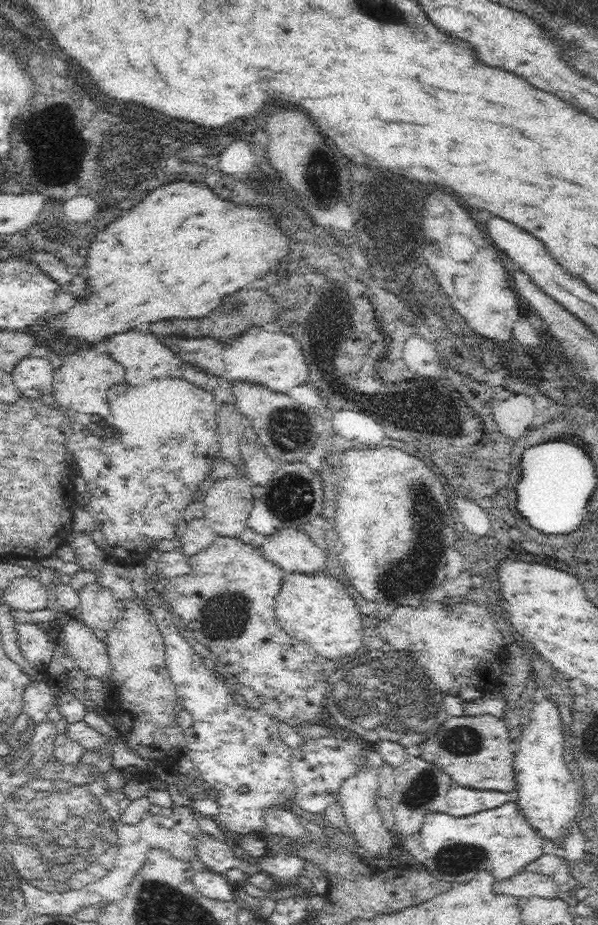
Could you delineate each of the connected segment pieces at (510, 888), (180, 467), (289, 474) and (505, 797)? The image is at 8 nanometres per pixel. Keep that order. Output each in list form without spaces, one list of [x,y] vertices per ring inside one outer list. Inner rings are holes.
[[[526,869],[506,880],[494,882],[494,892],[502,894],[512,894],[512,896],[541,896],[542,898],[554,898],[556,894],[556,883],[554,879],[542,873],[533,873]]]
[[[168,377],[162,378],[162,380],[152,380],[150,384],[144,384],[144,386],[126,386],[126,390],[122,394],[116,394],[116,386],[108,392],[108,404],[110,404],[110,412],[112,412],[112,426],[114,426],[114,432],[116,436],[110,438],[108,442],[104,442],[104,450],[98,448],[98,439],[96,435],[88,430],[76,429],[74,433],[66,440],[66,454],[71,454],[73,461],[78,464],[74,466],[80,477],[86,480],[87,494],[91,495],[90,498],[90,514],[97,522],[98,528],[103,532],[104,536],[108,539],[104,551],[108,553],[108,556],[113,556],[118,559],[123,559],[130,564],[143,564],[146,556],[149,554],[150,548],[155,544],[158,544],[160,540],[172,539],[175,535],[174,524],[180,518],[183,518],[183,512],[188,506],[196,500],[196,493],[201,490],[210,481],[210,470],[212,470],[212,462],[216,460],[218,450],[220,448],[220,441],[218,441],[218,433],[216,433],[216,416],[218,401],[215,395],[210,392],[204,392],[202,388],[190,384],[186,380],[180,377]]]
[[[304,461],[279,463],[274,478],[264,486],[253,485],[252,510],[248,516],[248,531],[268,536],[278,528],[290,527],[294,530],[308,530],[309,523],[320,516],[324,498],[322,478],[312,472]]]
[[[452,786],[447,795],[447,814],[462,817],[477,814],[482,810],[498,808],[504,802],[516,801],[517,792],[499,792],[499,790],[476,790]]]

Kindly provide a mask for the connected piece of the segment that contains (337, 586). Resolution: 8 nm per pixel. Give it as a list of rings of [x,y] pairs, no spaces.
[[[292,572],[283,576],[280,592],[275,598],[277,624],[310,644],[316,652],[327,659],[336,659],[354,654],[362,642],[362,616],[344,584],[325,572]]]

